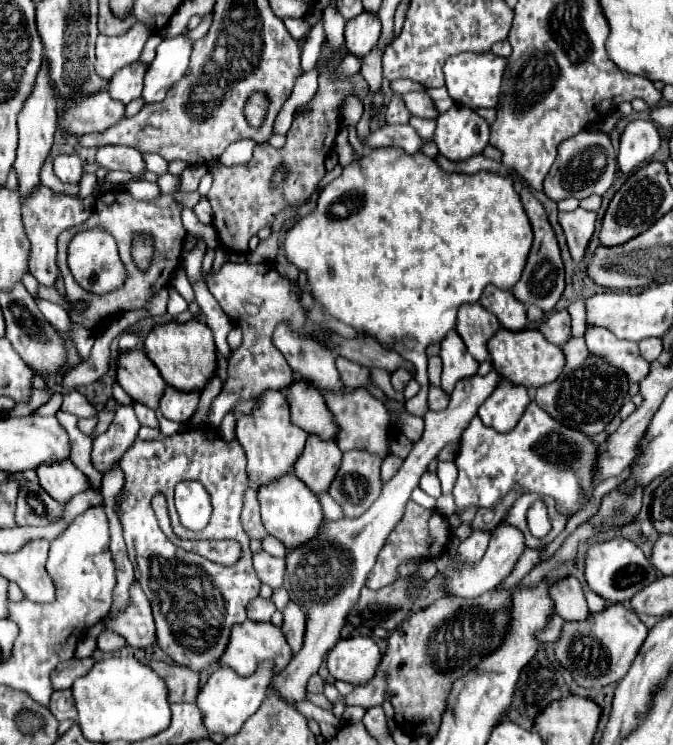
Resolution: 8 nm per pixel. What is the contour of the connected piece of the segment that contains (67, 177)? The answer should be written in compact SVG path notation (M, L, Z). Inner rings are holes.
M59 155L53 163L53 171L61 183L79 183L81 181L81 159L77 155Z

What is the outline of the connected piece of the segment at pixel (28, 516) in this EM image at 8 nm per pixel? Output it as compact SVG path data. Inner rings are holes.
M23 483L17 497L17 525L49 525L63 513L63 505L55 503L39 483Z

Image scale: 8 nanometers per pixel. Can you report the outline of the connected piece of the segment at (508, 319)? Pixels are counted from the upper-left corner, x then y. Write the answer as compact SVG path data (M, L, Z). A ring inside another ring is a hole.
M487 285L483 289L479 303L485 309L491 309L497 315L501 327L505 327L509 331L519 331L519 329L527 327L525 305L519 303L519 299L515 299L515 295L511 295L511 291L503 291L499 287Z

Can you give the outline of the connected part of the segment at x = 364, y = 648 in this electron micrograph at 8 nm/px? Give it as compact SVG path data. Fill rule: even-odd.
M347 637L341 639L327 655L329 673L351 685L367 685L381 663L381 651L371 637Z

